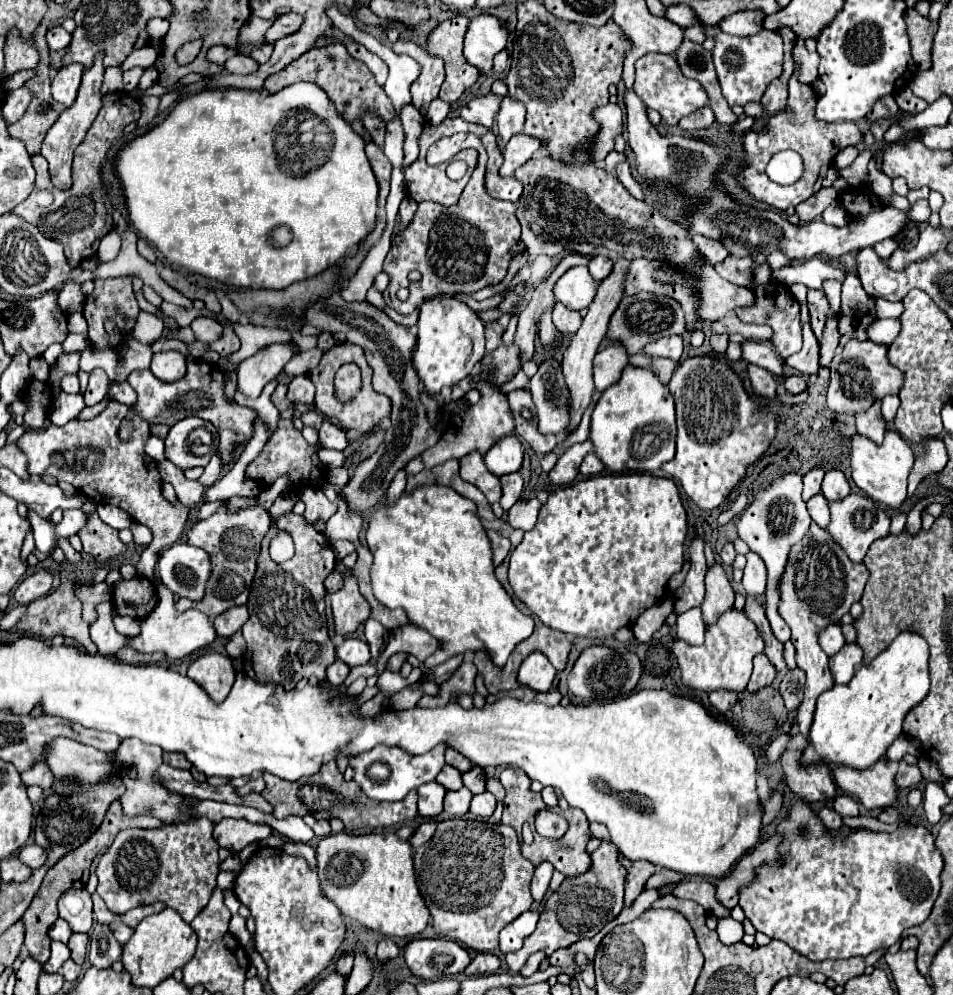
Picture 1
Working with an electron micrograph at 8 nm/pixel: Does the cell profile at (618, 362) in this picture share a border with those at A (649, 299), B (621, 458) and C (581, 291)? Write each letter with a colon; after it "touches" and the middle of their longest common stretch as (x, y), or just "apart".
A: touches (624, 347)
B: touches (618, 380)
C: apart

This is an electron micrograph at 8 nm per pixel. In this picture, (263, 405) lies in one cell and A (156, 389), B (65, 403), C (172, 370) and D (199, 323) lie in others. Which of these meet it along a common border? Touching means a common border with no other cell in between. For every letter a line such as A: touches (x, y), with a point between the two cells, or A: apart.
A: touches (247, 406)
B: apart
C: apart
D: apart

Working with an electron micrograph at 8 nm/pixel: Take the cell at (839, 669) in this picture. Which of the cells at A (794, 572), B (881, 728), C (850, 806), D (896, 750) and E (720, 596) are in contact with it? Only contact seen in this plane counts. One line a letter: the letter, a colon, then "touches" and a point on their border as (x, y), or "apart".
A: touches (830, 670)
B: touches (851, 677)
C: apart
D: apart
E: apart

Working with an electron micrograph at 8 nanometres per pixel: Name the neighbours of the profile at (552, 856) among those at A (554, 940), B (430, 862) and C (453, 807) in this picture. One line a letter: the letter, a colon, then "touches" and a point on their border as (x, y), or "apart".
A: touches (584, 872)
B: touches (525, 857)
C: apart

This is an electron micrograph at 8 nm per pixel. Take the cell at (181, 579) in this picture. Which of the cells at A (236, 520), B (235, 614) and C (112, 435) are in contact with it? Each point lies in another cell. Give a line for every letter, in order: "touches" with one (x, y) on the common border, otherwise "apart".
A: touches (209, 575)
B: apart
C: touches (160, 552)

